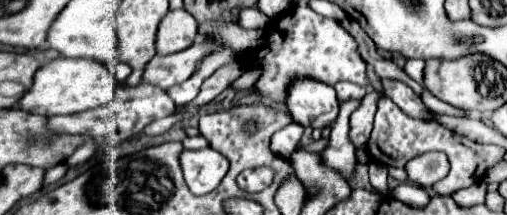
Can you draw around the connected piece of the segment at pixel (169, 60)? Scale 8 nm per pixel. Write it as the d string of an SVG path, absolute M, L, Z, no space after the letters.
M196 39L194 45L190 45L188 49L180 51L180 53L172 53L172 55L154 55L154 59L150 59L150 63L146 63L144 67L144 75L142 81L144 83L154 83L156 87L162 87L164 91L184 83L196 69L198 63L212 53L212 45L204 43L202 39Z

